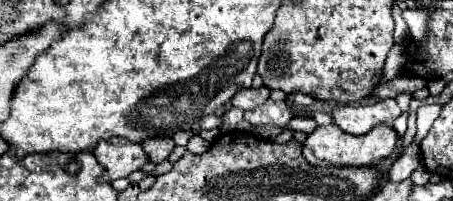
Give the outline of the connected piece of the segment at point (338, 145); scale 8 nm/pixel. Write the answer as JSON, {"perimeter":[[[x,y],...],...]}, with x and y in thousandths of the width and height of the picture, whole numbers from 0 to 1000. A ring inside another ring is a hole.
{"perimeter":[[[724,622],[724,632],[698,632],[675,682],[675,701],[667,721],[667,771],[693,831],[728,831],[728,821],[737,821],[737,831],[812,831],[812,821],[826,821],[826,801],[861,781],[874,741],[874,701],[879,701],[874,652],[852,622],[834,622],[799,682],[768,672],[746,622]]]}

